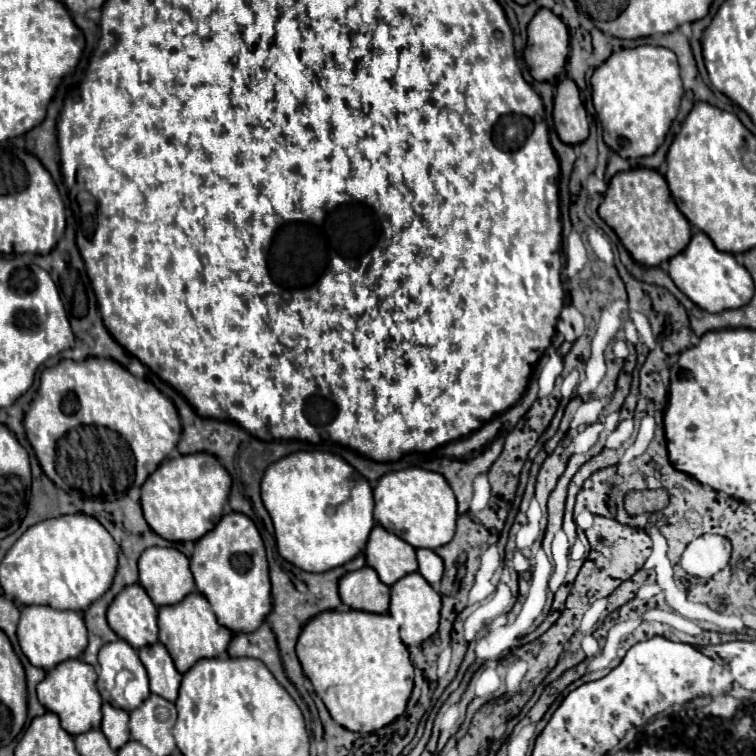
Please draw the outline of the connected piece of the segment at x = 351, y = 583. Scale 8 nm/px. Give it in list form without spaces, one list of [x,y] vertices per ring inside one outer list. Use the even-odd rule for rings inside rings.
[[[364,566],[360,570],[348,572],[340,580],[340,600],[352,608],[372,614],[386,614],[390,602],[390,588],[380,582],[378,574]]]

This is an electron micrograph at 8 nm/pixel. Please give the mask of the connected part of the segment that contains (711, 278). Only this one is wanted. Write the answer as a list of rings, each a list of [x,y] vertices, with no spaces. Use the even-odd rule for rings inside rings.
[[[696,232],[690,244],[680,254],[668,260],[668,274],[694,304],[708,312],[742,308],[754,296],[754,282],[750,272],[742,264],[738,264],[732,254],[716,250],[712,240],[704,232]]]

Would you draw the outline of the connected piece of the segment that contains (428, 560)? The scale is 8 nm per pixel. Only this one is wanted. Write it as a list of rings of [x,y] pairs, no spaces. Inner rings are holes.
[[[416,550],[416,556],[418,556],[418,574],[422,574],[424,580],[436,588],[444,572],[440,556],[434,550]]]

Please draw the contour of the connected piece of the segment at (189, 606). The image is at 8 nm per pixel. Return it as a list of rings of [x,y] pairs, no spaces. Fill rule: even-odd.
[[[198,592],[188,594],[178,604],[162,606],[158,610],[158,626],[160,626],[160,642],[168,648],[168,654],[172,656],[176,670],[180,674],[184,674],[188,668],[192,668],[192,664],[196,664],[202,658],[216,658],[224,654],[232,640],[232,632],[218,624],[216,614],[212,612],[208,600]]]

